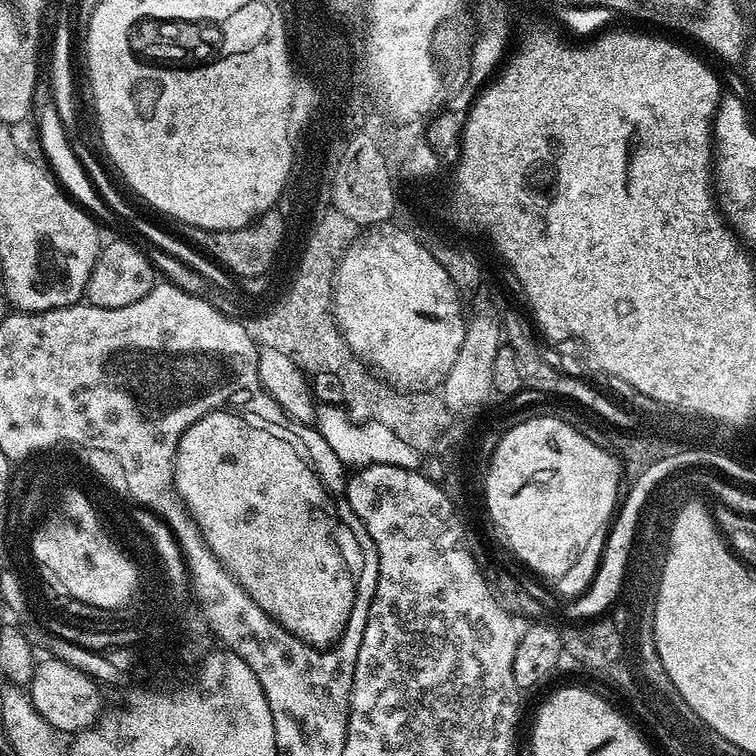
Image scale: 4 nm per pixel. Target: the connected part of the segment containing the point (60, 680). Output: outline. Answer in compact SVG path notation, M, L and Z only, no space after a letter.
M44 658L37 663L30 685L30 695L38 714L60 734L85 732L101 719L100 690L101 685L91 676L62 660L53 658Z

